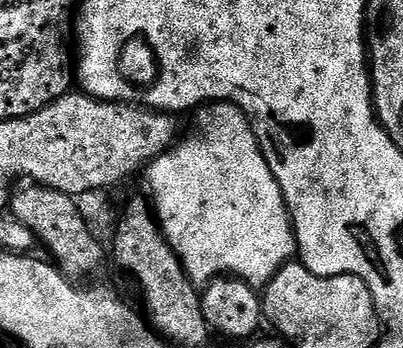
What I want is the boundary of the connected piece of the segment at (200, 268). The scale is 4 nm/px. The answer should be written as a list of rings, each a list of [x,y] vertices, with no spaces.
[[[213,102],[199,109],[200,117],[196,120],[196,129],[188,137],[177,139],[168,151],[162,153],[159,158],[151,161],[146,169],[148,175],[148,192],[150,203],[155,211],[156,219],[160,221],[160,231],[168,239],[168,245],[174,250],[174,254],[182,262],[184,272],[193,284],[203,286],[216,279],[217,276],[234,275],[240,280],[245,280],[247,284],[253,286],[267,285],[269,280],[276,276],[276,271],[284,267],[297,255],[296,233],[292,230],[292,217],[288,214],[288,208],[284,204],[284,195],[274,178],[270,174],[270,166],[260,149],[258,138],[254,134],[252,124],[248,121],[248,115],[240,109],[237,104],[231,102]]]

